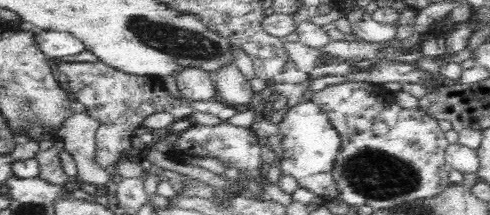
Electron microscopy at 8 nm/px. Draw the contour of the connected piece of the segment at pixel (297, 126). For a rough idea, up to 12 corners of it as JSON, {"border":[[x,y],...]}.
{"border":[[321,107],[279,115],[281,174],[336,198],[340,138]]}

